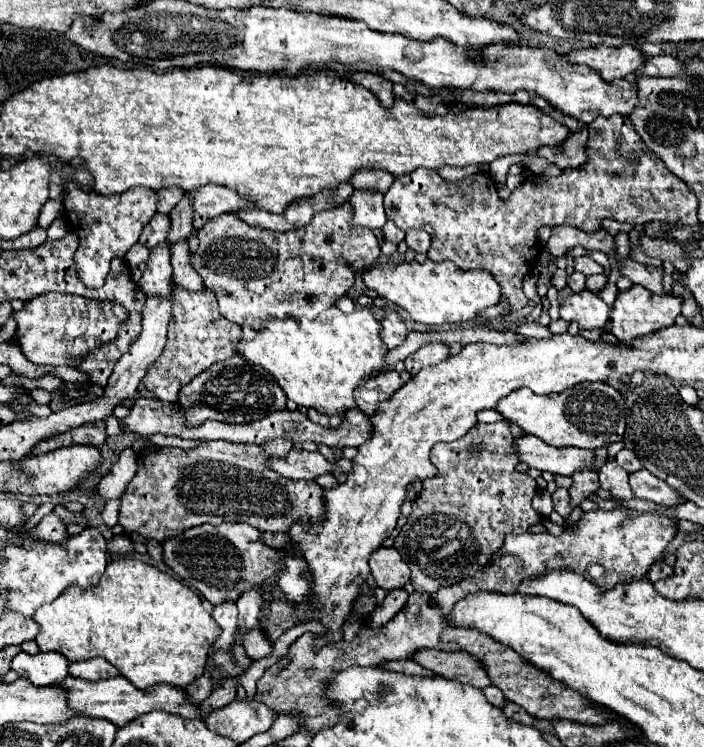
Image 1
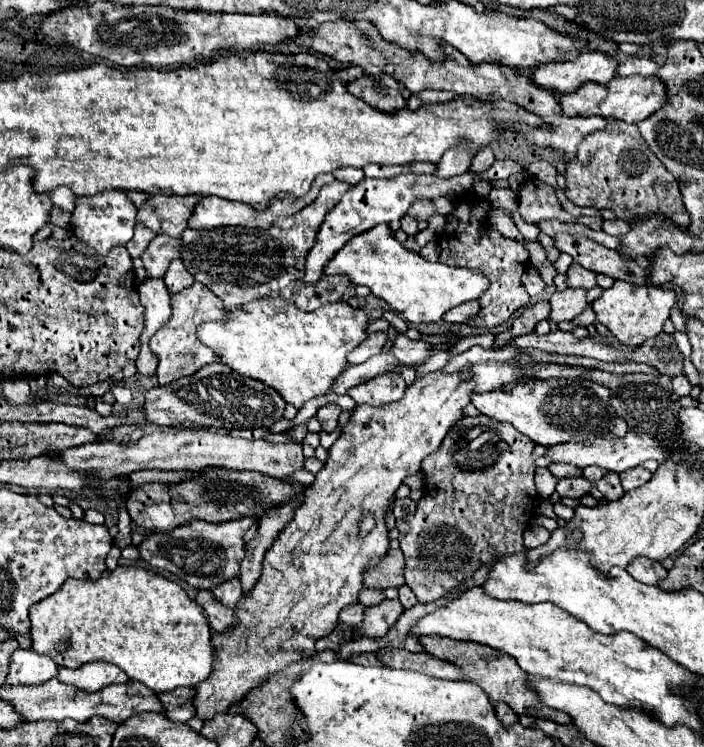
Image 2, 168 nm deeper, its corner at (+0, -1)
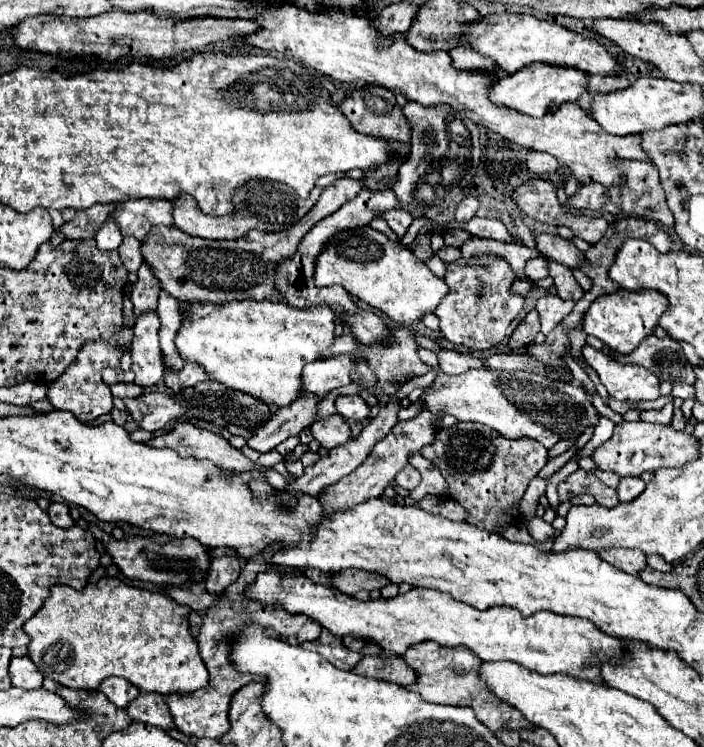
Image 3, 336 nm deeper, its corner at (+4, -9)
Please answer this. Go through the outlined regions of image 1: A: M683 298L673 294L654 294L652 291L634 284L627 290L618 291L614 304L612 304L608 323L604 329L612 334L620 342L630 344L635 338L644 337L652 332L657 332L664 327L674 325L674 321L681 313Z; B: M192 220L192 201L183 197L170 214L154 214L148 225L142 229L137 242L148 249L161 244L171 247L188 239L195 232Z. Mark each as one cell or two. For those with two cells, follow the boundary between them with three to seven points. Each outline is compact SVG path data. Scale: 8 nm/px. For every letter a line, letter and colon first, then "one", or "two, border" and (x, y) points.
A: one
B: two, border (168, 215), (168, 229), (162, 243)

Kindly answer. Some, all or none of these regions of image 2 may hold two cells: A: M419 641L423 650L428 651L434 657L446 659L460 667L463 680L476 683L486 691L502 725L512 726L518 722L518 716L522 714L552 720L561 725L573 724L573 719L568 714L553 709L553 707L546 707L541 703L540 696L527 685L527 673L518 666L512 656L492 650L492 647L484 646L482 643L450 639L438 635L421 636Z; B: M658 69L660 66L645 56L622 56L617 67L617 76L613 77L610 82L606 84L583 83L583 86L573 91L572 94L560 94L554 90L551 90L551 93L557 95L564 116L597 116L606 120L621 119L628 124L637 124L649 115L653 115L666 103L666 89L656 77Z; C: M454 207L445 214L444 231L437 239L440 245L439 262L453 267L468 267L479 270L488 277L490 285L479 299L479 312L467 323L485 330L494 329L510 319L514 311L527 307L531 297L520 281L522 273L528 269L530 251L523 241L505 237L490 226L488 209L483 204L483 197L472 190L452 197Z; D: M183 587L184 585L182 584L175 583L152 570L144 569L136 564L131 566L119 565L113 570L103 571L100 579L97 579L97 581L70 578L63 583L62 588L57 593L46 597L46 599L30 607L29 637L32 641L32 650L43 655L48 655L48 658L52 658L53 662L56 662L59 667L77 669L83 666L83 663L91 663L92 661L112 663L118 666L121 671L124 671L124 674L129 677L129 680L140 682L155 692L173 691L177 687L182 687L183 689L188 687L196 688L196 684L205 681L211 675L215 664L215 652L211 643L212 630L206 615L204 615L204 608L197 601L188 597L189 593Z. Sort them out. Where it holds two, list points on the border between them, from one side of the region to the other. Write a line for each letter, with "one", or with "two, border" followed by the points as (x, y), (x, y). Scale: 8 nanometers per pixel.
A: two, border (493, 702), (505, 702), (518, 715)
B: two, border (655, 75), (632, 74), (630, 76), (617, 76)
C: one
D: one

